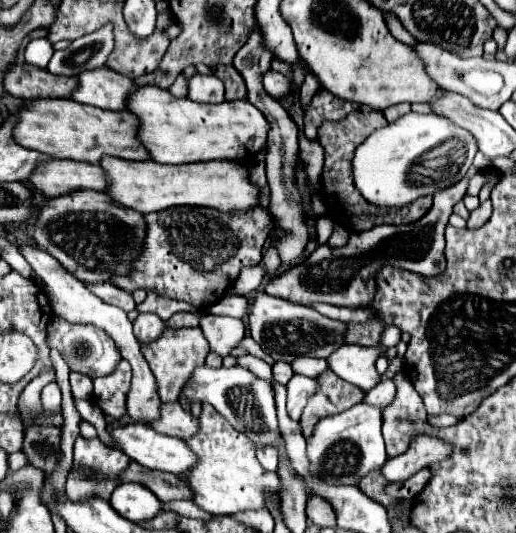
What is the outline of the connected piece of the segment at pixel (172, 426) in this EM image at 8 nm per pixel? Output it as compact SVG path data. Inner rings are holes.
M175 401L175 403L161 403L159 419L155 419L151 423L145 423L145 425L155 429L157 433L187 439L199 427L197 423L199 421L191 413L185 413L183 407L179 405L179 401Z

